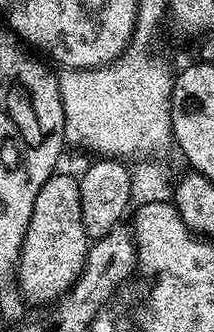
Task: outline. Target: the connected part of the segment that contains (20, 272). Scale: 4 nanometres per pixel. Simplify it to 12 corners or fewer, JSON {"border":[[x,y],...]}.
{"border":[[80,181],[42,185],[16,281],[29,304],[74,285],[90,240]]}

